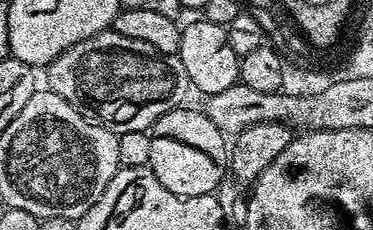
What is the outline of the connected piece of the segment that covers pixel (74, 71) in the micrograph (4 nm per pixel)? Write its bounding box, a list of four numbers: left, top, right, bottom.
[48,28,191,134]

